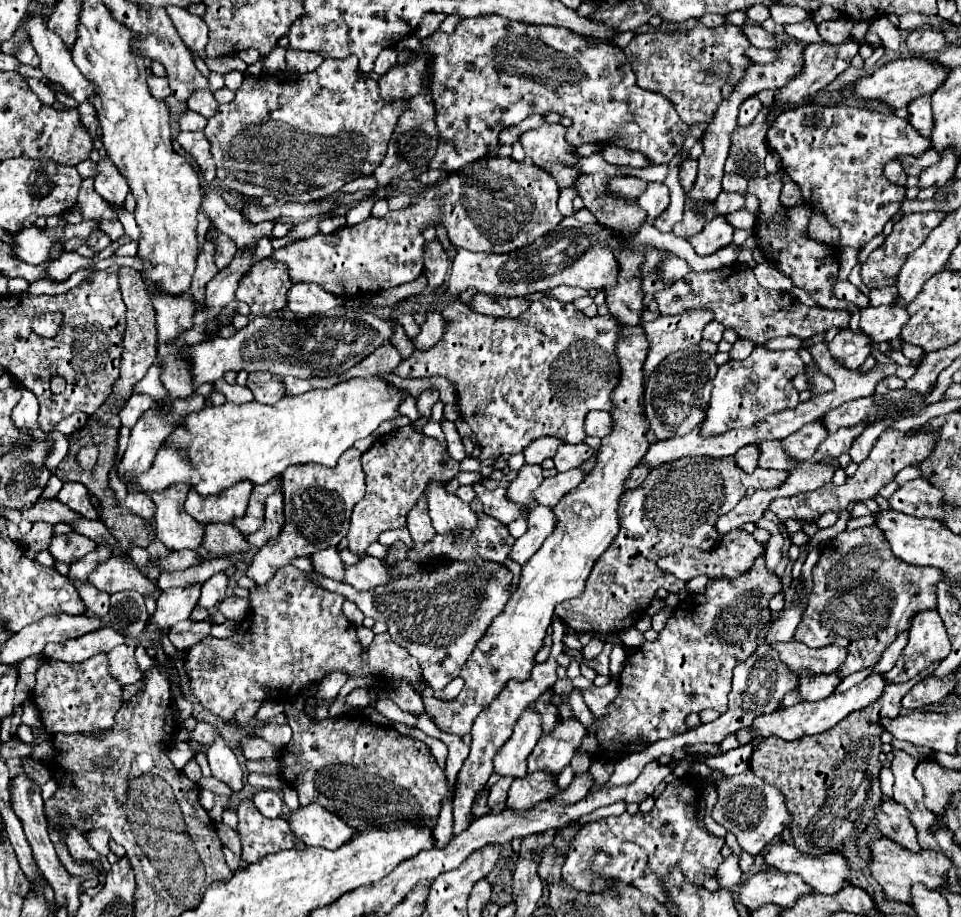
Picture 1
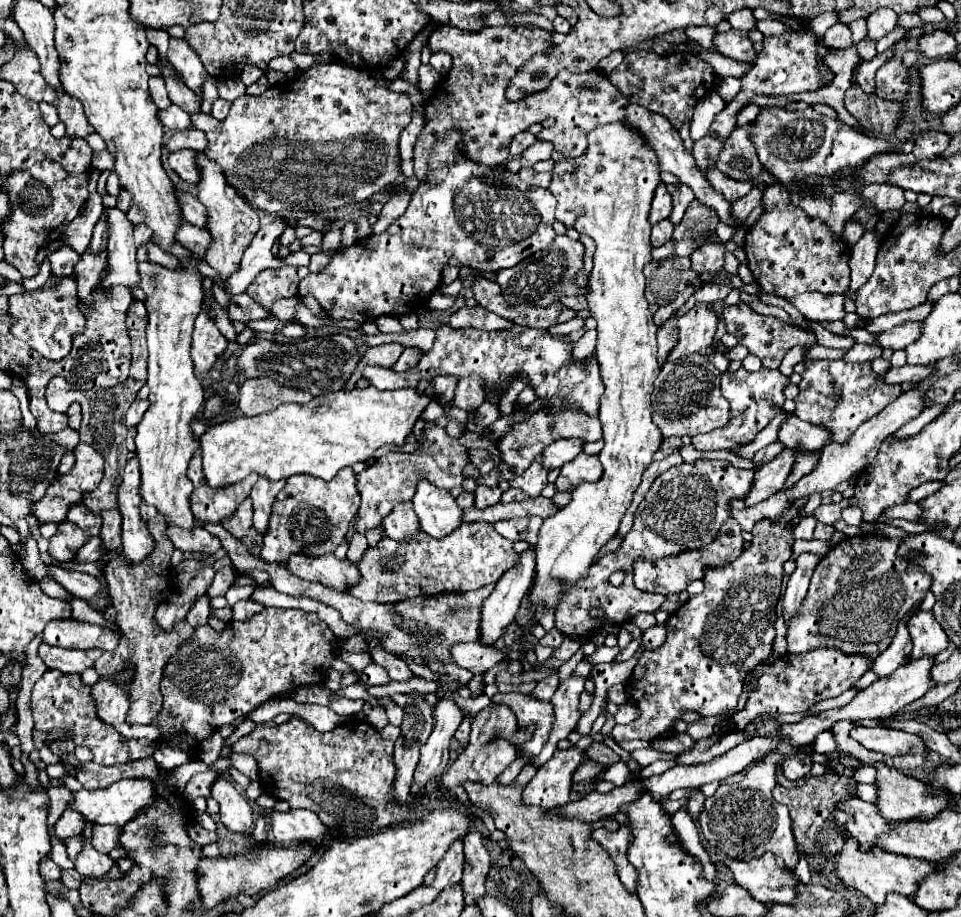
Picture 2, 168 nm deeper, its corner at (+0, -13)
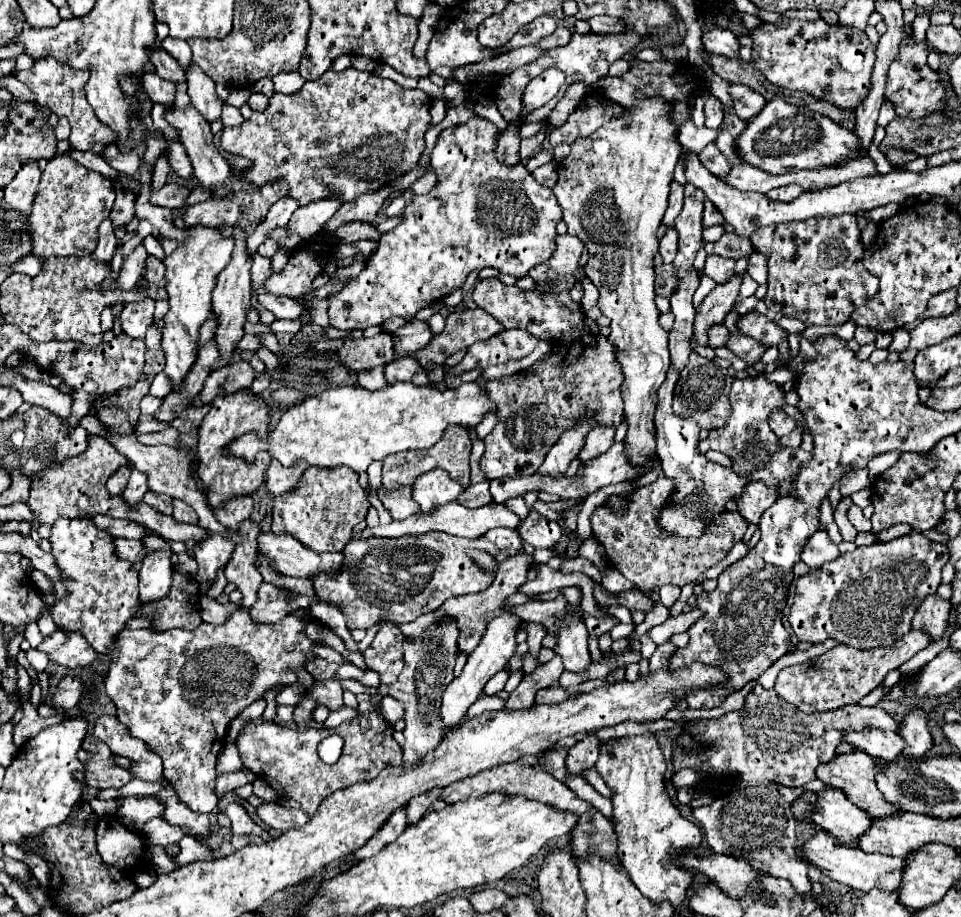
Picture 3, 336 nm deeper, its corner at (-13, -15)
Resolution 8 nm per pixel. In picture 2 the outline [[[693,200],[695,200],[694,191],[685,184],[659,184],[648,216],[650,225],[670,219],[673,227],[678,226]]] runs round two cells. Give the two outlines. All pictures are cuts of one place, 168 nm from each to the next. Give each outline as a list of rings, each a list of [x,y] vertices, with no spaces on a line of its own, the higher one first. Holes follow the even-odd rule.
[[[661,183],[656,188],[651,210],[649,212],[648,220],[650,225],[656,225],[657,222],[661,222],[661,220],[669,219],[672,209],[671,194],[668,192],[667,185]]]
[[[681,183],[667,185],[667,189],[671,194],[673,204],[669,219],[673,227],[675,227],[682,220],[689,204],[695,200],[694,191]]]

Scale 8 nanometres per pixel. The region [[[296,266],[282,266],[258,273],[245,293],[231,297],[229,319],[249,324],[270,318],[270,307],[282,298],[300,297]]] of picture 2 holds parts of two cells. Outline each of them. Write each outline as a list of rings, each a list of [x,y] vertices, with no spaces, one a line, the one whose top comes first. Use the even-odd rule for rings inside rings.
[[[291,265],[262,270],[245,293],[266,311],[270,311],[270,307],[279,299],[300,297],[301,279],[296,270],[296,266]]]
[[[246,293],[231,297],[229,304],[229,319],[234,321],[242,321],[249,324],[251,321],[263,321],[270,318],[269,311],[266,311],[255,300],[251,300]]]

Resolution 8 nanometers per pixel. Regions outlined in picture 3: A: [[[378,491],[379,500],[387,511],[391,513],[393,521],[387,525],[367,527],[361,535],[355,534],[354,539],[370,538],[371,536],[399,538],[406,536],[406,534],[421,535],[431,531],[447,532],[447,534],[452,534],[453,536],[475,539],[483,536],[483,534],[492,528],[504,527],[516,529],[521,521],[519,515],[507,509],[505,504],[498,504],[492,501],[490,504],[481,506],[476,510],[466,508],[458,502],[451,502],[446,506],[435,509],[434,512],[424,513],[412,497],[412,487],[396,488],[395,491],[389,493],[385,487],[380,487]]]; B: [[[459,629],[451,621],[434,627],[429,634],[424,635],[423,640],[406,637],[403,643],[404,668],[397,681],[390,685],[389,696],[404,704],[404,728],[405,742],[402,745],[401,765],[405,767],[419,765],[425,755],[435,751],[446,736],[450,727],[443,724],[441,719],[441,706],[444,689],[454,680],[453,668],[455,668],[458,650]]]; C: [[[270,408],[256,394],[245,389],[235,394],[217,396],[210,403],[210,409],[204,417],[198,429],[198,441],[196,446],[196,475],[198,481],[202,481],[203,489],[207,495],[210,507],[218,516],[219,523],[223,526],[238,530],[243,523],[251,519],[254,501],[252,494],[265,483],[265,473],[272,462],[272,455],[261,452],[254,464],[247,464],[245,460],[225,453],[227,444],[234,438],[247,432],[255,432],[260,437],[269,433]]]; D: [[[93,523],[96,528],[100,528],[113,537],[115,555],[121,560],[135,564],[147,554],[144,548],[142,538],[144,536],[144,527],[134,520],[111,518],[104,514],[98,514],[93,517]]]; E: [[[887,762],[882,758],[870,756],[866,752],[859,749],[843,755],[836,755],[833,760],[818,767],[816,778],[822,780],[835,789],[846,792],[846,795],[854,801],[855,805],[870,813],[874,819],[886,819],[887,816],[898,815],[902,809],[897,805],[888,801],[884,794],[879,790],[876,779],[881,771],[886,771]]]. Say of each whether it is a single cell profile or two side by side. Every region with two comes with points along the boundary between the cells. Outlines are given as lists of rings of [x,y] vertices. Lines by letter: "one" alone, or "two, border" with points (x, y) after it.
A: two, border (421, 511), (404, 519), (393, 520)
B: one
C: two, border (251, 495), (236, 496), (214, 509)
D: two, border (114, 539), (117, 537), (141, 539)
E: one

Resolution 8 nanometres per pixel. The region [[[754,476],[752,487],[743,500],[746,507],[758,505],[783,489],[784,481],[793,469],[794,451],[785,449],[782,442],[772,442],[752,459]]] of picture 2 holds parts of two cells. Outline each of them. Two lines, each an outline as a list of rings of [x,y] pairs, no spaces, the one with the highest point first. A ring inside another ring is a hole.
[[[772,442],[768,444],[765,448],[762,448],[759,452],[756,452],[754,458],[752,459],[753,466],[755,468],[760,468],[762,464],[774,459],[781,450],[784,450],[785,447],[782,445],[782,442]]]
[[[781,450],[772,460],[754,469],[752,487],[743,500],[746,507],[758,505],[783,489],[784,481],[793,469],[794,451]]]

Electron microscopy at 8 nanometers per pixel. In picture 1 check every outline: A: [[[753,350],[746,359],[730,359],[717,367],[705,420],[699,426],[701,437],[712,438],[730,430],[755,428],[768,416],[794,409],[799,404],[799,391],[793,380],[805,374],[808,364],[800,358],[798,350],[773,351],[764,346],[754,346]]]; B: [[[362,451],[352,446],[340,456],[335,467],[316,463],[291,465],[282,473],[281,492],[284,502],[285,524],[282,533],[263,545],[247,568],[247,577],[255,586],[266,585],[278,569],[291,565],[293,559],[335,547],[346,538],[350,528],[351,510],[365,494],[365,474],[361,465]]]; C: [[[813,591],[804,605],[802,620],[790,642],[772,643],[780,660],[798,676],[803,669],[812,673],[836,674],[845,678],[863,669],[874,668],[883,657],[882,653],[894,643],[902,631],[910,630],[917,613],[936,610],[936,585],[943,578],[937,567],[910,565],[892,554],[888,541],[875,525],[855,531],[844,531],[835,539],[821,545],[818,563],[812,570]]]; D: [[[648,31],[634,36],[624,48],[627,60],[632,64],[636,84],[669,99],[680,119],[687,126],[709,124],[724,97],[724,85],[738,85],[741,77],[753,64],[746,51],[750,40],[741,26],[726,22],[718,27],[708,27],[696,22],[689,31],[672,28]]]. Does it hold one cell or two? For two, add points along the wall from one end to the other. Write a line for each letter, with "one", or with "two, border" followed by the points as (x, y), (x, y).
A: one
B: one
C: two, border (793, 640), (810, 647), (828, 644), (841, 646), (846, 653), (836, 673)
D: one

